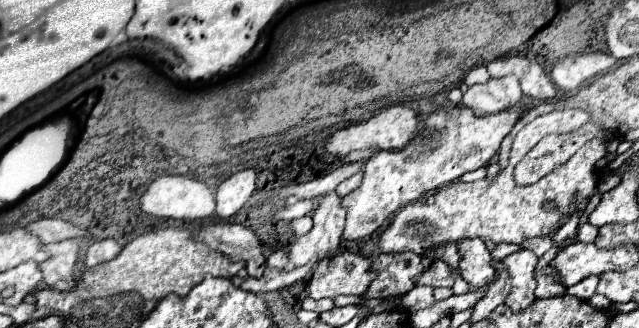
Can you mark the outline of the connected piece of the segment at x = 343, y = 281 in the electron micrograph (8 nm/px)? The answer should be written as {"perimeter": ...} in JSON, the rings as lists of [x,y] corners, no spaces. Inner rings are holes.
{"perimeter":[[[346,250],[318,262],[308,290],[314,300],[336,298],[340,294],[362,296],[374,278],[376,272],[372,270],[372,262],[366,256]]]}

